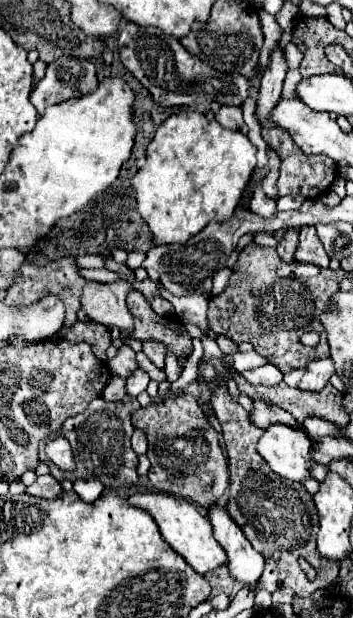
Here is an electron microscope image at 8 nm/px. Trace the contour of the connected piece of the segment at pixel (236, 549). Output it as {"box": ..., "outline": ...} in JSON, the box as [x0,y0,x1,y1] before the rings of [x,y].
{"box":[208,504,264,584],"outline":[[[212,504],[212,508],[208,508],[208,520],[214,526],[214,538],[228,554],[226,566],[232,578],[242,584],[254,584],[264,570],[264,556],[252,548],[226,508]]]}

